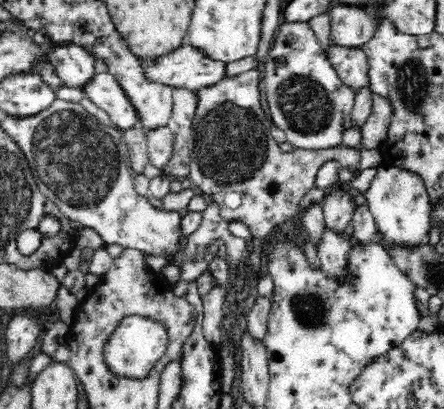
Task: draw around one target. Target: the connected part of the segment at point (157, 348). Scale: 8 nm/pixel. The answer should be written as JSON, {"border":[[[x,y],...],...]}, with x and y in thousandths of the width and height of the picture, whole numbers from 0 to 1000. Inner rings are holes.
{"border":[[[293,773],[270,787],[261,812],[234,851],[239,890],[252,900],[257,914],[284,924],[324,924],[347,890],[369,868],[376,844],[372,804],[324,773]]]}

